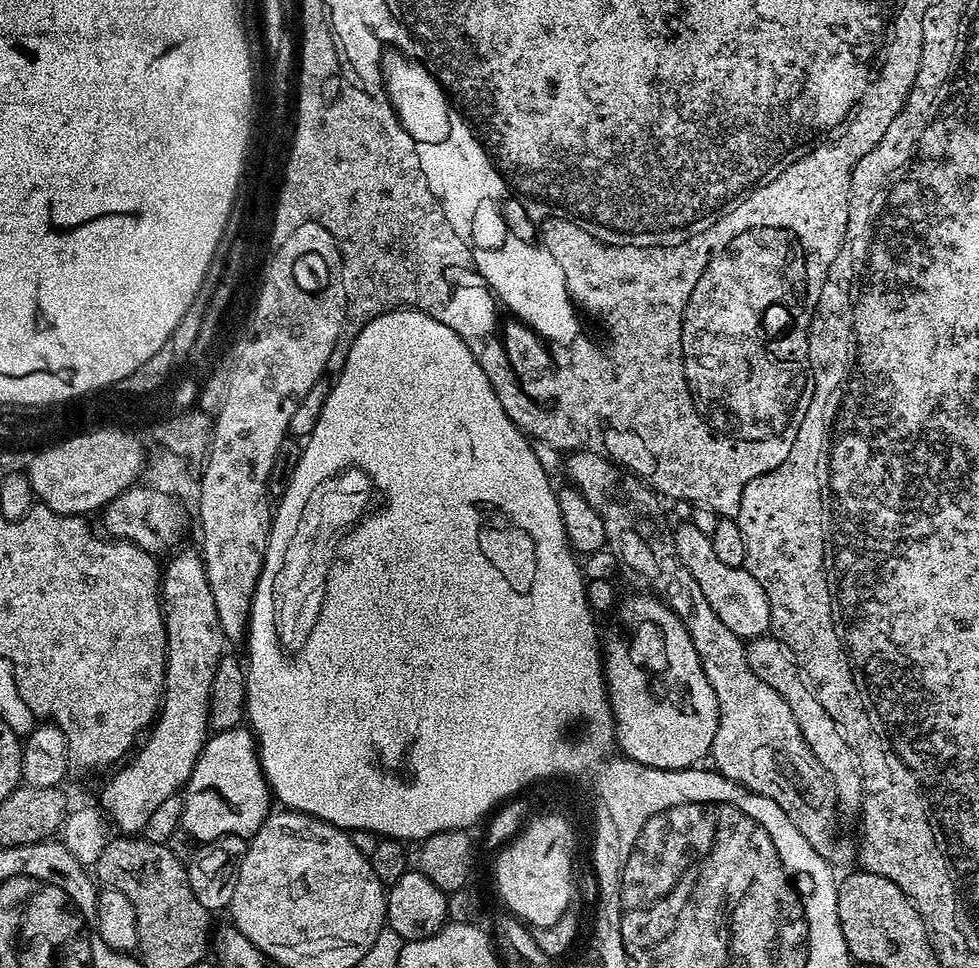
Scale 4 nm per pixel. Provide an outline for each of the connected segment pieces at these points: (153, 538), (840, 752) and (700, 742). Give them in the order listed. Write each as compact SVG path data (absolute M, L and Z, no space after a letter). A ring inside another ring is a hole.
M133 486L120 492L102 510L103 531L109 537L126 540L144 552L171 553L181 547L180 539L188 532L188 516L184 504L170 493L163 493L149 486ZM172 548L172 549L171 549Z
M775 638L749 640L746 647L750 670L754 670L754 674L758 674L762 682L766 682L766 686L774 686L774 690L782 694L786 706L790 706L790 711L794 713L794 722L798 722L798 730L802 730L802 738L806 738L810 750L814 750L814 758L822 762L826 774L832 780L832 787L836 789L837 805L845 813L859 813L864 803L864 783L860 777L860 763L856 752L850 742L846 742L843 732L836 727L834 718L826 714L826 706L822 706L811 683L801 672L795 654L781 640Z
M655 595L628 596L619 601L615 609L616 629L612 637L602 644L604 654L604 681L608 687L608 701L616 723L616 743L619 751L629 760L651 768L678 770L694 768L712 751L714 734L718 730L720 703L714 694L714 686L702 670L698 650L686 630L686 626L663 600Z

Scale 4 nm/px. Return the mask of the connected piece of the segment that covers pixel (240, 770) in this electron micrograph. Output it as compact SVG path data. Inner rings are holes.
M241 726L212 732L204 741L204 748L198 754L198 762L184 783L182 789L184 809L180 819L180 827L192 836L196 842L211 842L223 836L242 836L250 838L264 824L270 814L270 793L264 771L260 765L260 753L256 746L256 738L247 727Z

